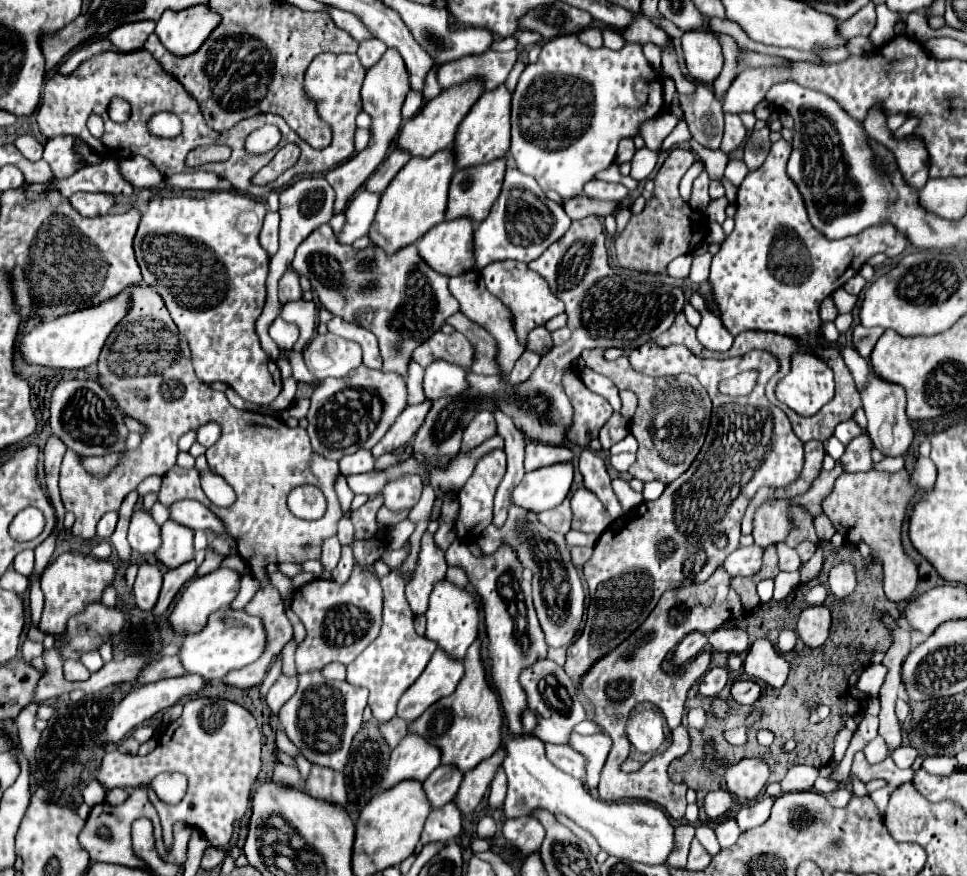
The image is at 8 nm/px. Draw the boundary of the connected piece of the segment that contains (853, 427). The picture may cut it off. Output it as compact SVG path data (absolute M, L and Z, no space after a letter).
M849 419L849 421L843 421L837 429L835 429L835 437L843 443L843 445L847 445L853 437L859 437L859 435L865 435L867 431L861 427L861 425L857 425L853 419Z

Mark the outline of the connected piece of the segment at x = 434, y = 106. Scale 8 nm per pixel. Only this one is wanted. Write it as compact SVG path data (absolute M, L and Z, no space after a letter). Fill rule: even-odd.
M467 83L467 87L451 87L451 91L441 91L435 99L427 101L415 117L403 123L397 147L407 151L411 157L431 157L437 151L449 149L453 145L453 137L457 133L459 123L469 113L481 93L483 91L479 91L479 83Z

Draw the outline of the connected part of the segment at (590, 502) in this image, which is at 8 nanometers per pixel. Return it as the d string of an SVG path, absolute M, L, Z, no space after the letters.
M581 487L571 497L573 529L601 535L609 527L609 513L595 493Z

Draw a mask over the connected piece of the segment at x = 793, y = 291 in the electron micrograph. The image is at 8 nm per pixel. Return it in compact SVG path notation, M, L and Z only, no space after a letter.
M785 139L775 141L775 143L771 145L771 151L769 151L767 161L761 165L761 169L757 169L757 171L753 171L753 173L747 173L747 177L745 177L743 183L739 185L739 191L737 191L735 229L733 229L733 233L725 239L721 251L713 257L711 273L709 273L707 283L709 283L709 287L711 287L713 301L715 301L717 309L719 309L719 319L721 319L723 327L725 327L731 335L739 335L739 333L743 333L743 331L771 331L771 333L787 335L787 337L791 337L791 339L797 341L797 347L799 347L799 349L791 355L791 371L787 373L787 377L783 377L783 379L777 383L777 387L775 387L775 397L777 397L781 403L785 403L789 409L793 409L795 413L799 413L799 415L815 415L815 413L819 411L819 405L825 405L825 403L829 403L829 401L833 399L833 389L835 389L831 367L829 367L827 363L823 363L823 361L815 355L815 349L821 347L821 341L819 341L819 337L821 337L821 327L823 327L823 321L821 321L821 317L819 317L819 305L821 305L821 301L823 301L825 297L829 297L835 289L839 289L841 285L845 285L853 275L857 275L859 269L865 265L865 261L869 261L873 255L883 253L883 255L887 255L887 257L895 257L895 255L903 253L903 249L907 247L907 237L905 237L899 229L895 229L891 223L879 223L879 225L867 227L865 231L861 231L861 233L855 235L855 237L843 237L843 239L837 239L837 241L827 239L821 231L817 231L817 229L811 225L811 221L809 221L809 217L807 217L805 201L803 201L803 197L801 197L797 185L793 183L793 179L785 173L785 171L787 171L785 167L787 167L787 159L789 159L789 155L791 155L791 149L793 149L793 147L791 147L789 141L785 141Z

